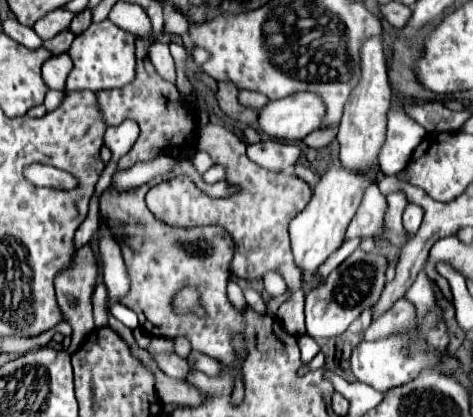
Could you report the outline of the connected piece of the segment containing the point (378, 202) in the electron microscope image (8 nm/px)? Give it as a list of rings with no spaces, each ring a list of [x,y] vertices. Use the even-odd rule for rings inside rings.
[[[371,184],[365,190],[363,202],[347,228],[345,242],[355,238],[355,236],[375,236],[381,230],[385,208],[387,208],[385,196],[377,190],[377,184]]]

